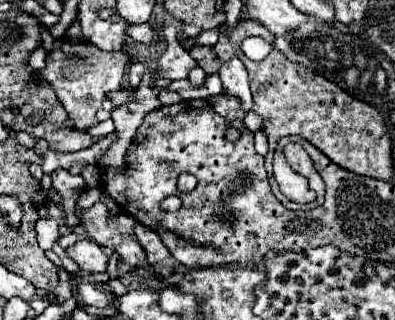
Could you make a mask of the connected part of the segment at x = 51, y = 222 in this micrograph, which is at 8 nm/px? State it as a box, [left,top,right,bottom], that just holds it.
[36,199,62,251]

